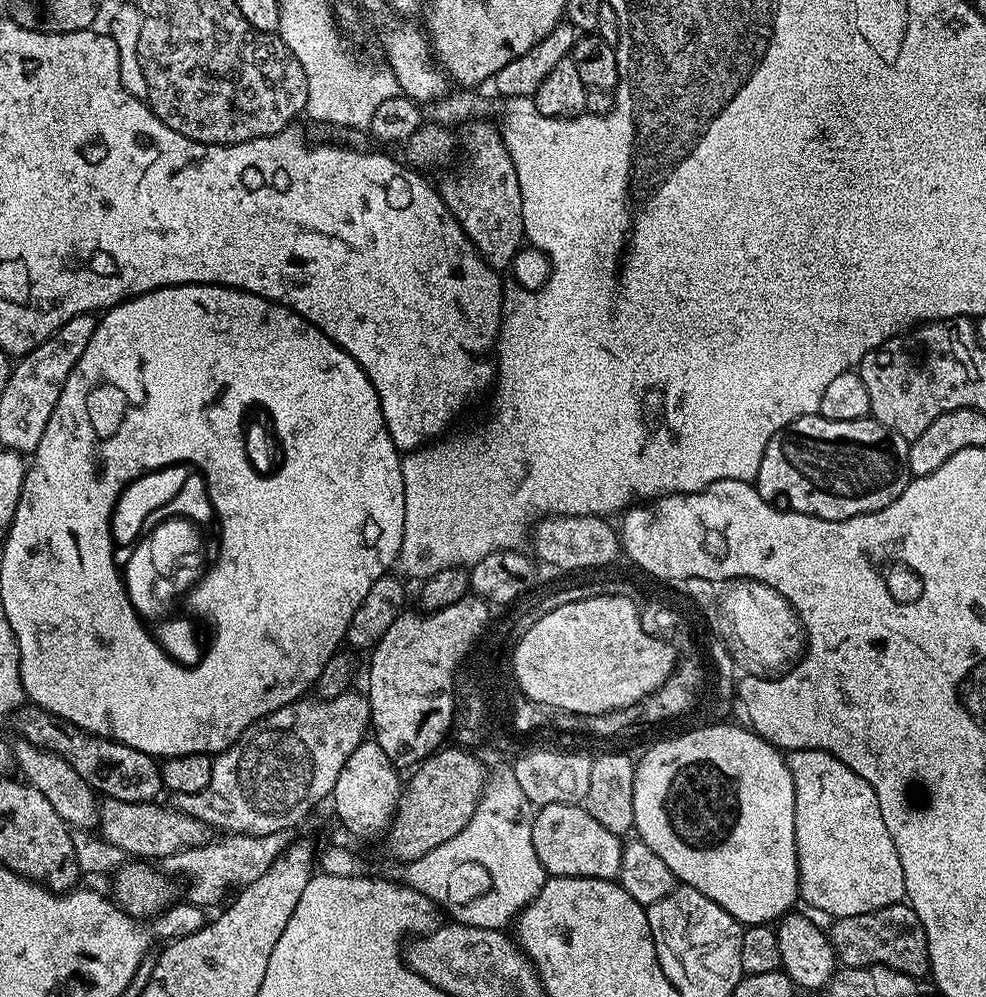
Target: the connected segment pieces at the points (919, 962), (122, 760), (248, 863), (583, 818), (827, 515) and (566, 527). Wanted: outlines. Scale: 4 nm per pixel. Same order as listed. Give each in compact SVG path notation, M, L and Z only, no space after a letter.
M901 902L870 913L842 917L832 925L832 948L841 965L848 968L871 968L874 964L885 964L887 968L905 972L908 976L923 978L929 975L928 939L911 904Z
M21 706L16 709L14 719L23 739L63 758L71 768L78 770L92 791L101 797L118 799L124 803L146 803L155 801L158 797L156 795L165 791L157 761L142 750L134 750L134 746L126 746L107 736L84 732L47 712L45 708Z
M275 832L265 836L246 836L243 834L228 834L225 840L217 843L215 840L208 843L186 849L175 855L170 855L162 860L162 868L165 873L182 872L194 880L194 889L191 890L189 901L201 906L216 904L228 891L245 888L247 884L258 882L262 874L270 870L270 866L286 847L285 833Z
M546 804L532 817L532 845L545 873L554 876L596 876L616 880L622 862L621 837L598 826L580 804Z
M819 414L799 416L770 438L754 487L769 504L823 520L877 512L906 490L910 479L908 446L909 441L871 418L834 422Z
M545 516L537 519L531 529L531 551L539 563L541 560L544 564L553 564L564 572L576 572L579 568L604 568L622 556L619 531L608 523L602 516Z

